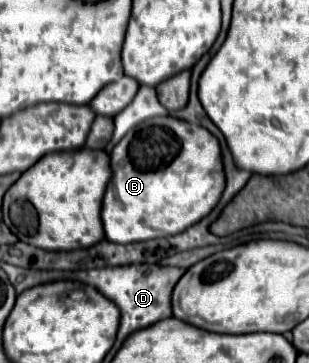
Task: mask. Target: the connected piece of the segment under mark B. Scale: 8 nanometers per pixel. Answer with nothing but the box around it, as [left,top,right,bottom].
[102,117,226,243]

